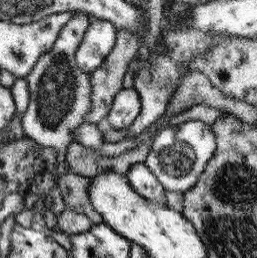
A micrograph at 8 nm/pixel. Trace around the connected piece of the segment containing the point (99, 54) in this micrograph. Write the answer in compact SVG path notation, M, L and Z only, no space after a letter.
M92 19L76 49L76 64L82 72L98 70L117 44L118 30L108 20Z

